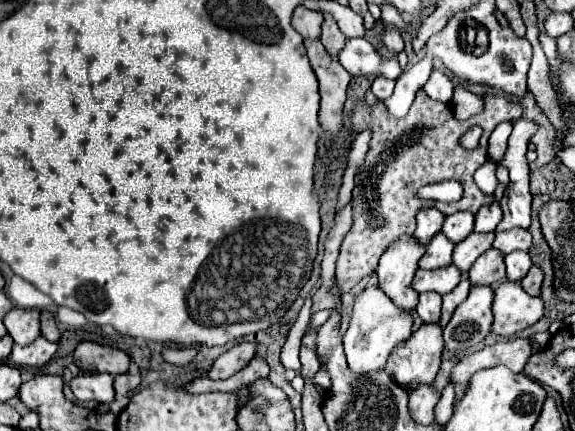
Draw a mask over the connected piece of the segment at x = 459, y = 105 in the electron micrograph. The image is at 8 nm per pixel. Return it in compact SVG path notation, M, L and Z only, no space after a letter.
M462 86L454 88L452 104L454 104L454 116L458 120L468 120L470 116L474 116L474 114L478 114L482 110L482 98L472 94L470 90L466 90Z

